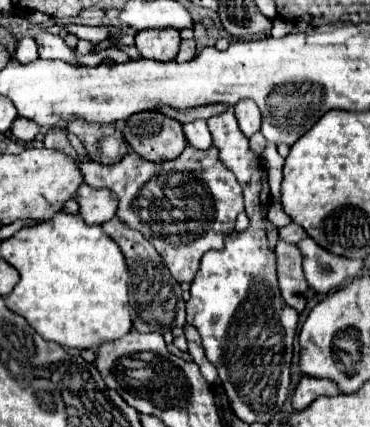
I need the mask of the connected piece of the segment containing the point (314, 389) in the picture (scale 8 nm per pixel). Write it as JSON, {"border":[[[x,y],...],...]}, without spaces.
{"border":[[[302,376],[298,388],[292,396],[292,406],[294,406],[294,410],[304,410],[318,396],[334,396],[334,394],[340,394],[340,388],[338,388],[338,384],[334,384],[334,380]]]}

